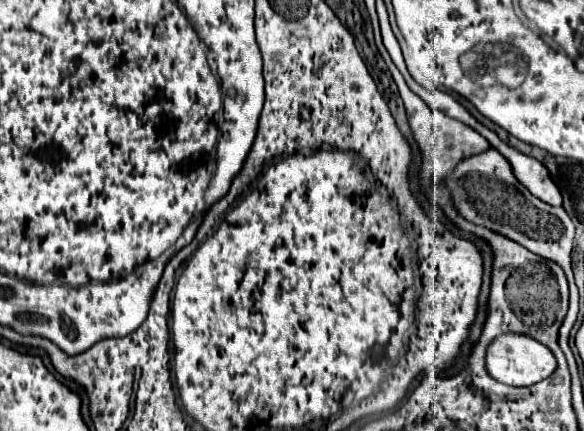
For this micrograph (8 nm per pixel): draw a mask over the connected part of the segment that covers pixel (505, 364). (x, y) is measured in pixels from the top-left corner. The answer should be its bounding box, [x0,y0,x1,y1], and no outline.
[487,334,557,386]

